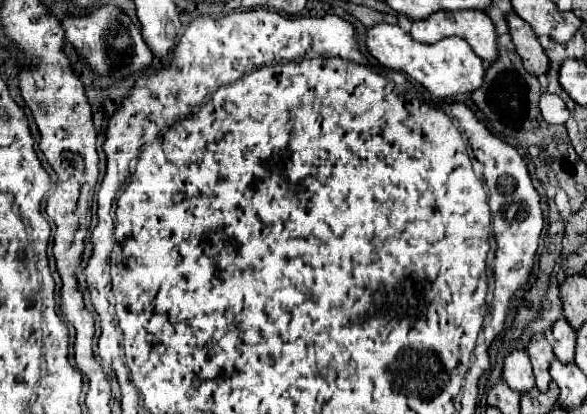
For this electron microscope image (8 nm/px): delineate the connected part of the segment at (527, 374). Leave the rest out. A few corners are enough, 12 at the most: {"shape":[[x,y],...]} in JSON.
{"shape":[[525,351],[505,359],[503,379],[517,393],[535,387]]}

